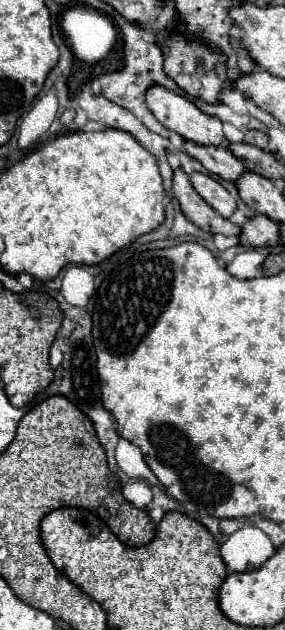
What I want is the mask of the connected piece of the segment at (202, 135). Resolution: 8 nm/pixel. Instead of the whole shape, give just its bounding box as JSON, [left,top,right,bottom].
[146,86,226,146]

